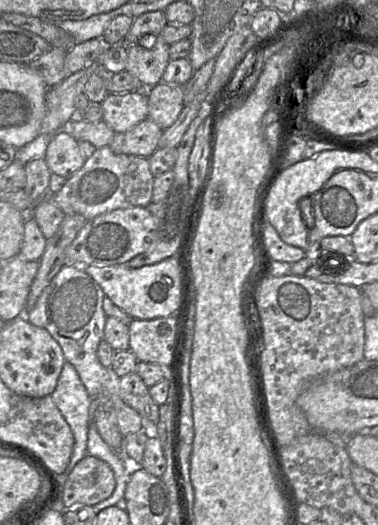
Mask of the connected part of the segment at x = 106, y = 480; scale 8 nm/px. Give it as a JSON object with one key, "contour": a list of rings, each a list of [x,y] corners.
{"contour":[[[86,455],[64,482],[62,508],[94,506],[109,498],[115,487],[111,466],[100,458]]]}

